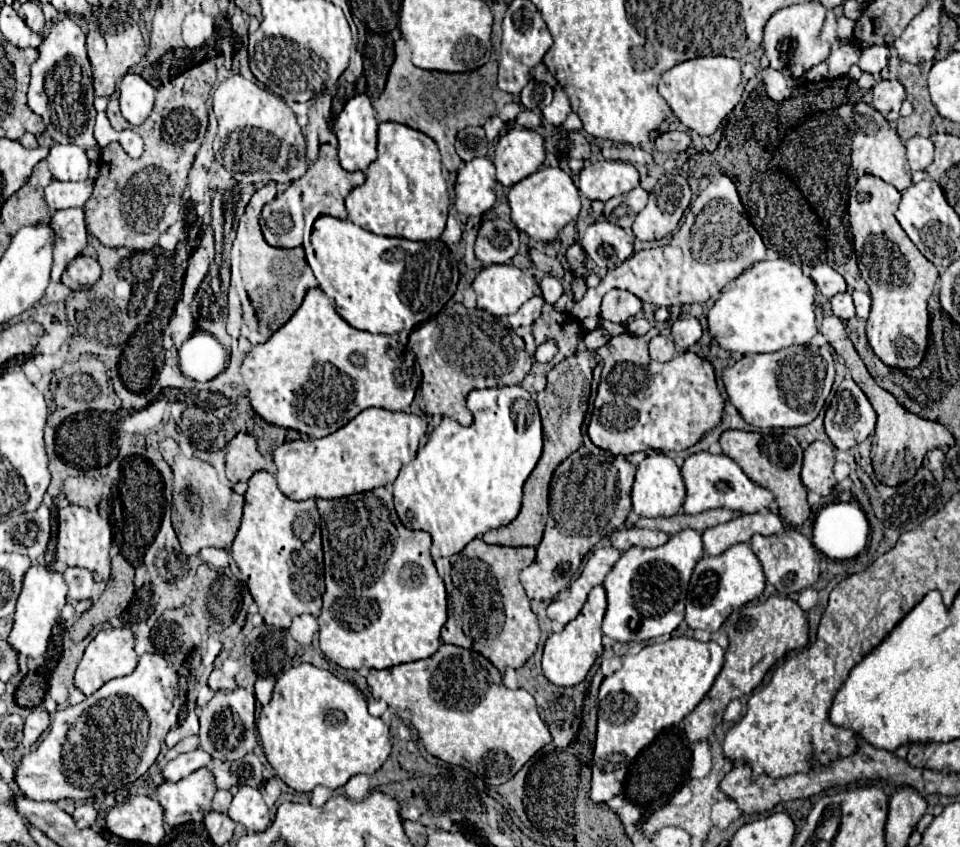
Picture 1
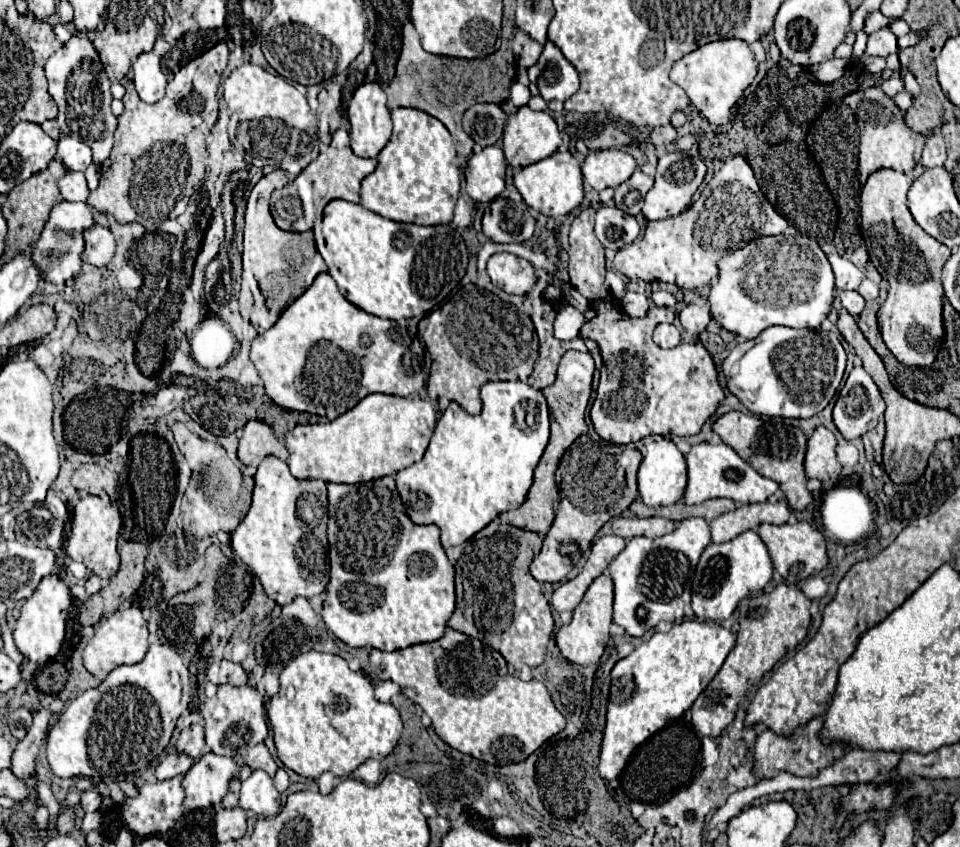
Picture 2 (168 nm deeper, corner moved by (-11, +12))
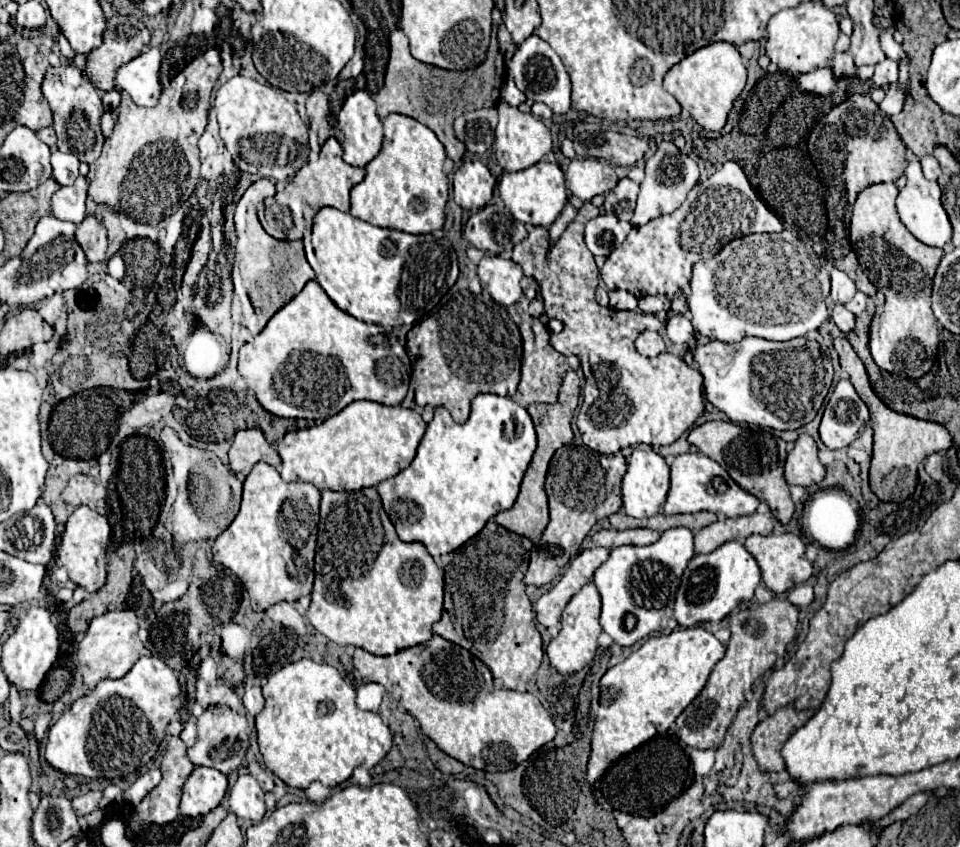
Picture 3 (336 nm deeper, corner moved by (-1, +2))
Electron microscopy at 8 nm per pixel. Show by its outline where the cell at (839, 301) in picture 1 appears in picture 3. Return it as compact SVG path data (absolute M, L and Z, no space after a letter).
M837 304L837 306L833 308L833 312L831 312L831 320L837 324L837 328L839 328L843 334L847 334L847 332L853 328L853 324L855 324L855 314L849 312L843 304Z

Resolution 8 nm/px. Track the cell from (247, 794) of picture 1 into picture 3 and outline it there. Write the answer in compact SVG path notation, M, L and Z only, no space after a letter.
M239 776L235 786L229 790L229 806L237 818L261 822L265 816L265 800L259 782L251 776Z

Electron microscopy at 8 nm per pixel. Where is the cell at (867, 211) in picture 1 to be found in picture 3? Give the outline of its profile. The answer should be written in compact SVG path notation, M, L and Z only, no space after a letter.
M895 184L867 186L853 204L849 240L867 278L885 294L883 310L873 316L869 332L875 364L895 376L919 378L933 366L939 346L939 322L931 310L931 284L943 250L921 244L901 224L895 210L897 192Z

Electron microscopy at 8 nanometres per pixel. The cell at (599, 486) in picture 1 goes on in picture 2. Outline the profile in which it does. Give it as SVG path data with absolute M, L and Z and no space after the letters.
M587 434L579 436L563 454L557 468L557 484L561 498L573 504L573 510L559 514L543 540L539 556L531 564L531 574L539 582L561 582L577 564L581 554L591 546L593 536L601 526L619 516L637 498L637 468L643 456L635 446L617 446L609 442L595 442Z

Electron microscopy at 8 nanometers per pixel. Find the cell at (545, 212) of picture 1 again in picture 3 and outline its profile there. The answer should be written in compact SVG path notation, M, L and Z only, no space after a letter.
M543 160L521 172L503 174L503 178L499 182L499 196L519 222L549 228L559 218L559 214L563 212L563 208L567 204L565 174L561 172L559 164L551 164L551 162Z

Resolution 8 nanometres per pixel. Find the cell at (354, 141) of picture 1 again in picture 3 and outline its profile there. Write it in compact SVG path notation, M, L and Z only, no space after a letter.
M367 92L351 94L339 116L339 130L345 134L343 160L351 166L367 166L381 150L383 126L375 114L375 102Z

